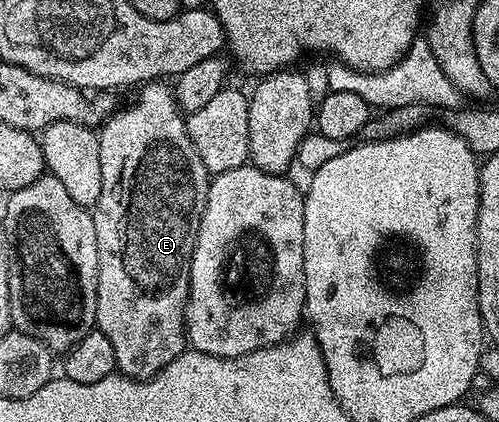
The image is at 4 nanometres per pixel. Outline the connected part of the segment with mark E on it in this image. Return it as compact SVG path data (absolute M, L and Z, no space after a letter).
M160 80L150 81L136 90L137 98L133 105L126 109L118 108L100 126L97 138L99 139L99 163L103 170L103 191L99 191L97 204L92 206L91 212L95 223L97 236L97 254L99 255L99 275L97 276L97 324L96 328L107 339L111 339L111 347L115 347L116 372L138 379L148 379L163 371L167 363L171 363L181 353L186 352L185 339L185 304L189 298L189 268L197 242L199 223L205 206L205 192L209 190L211 174L203 167L203 159L199 159L199 151L195 151L195 143L191 143L189 132L185 126L186 118L177 105L174 90Z

